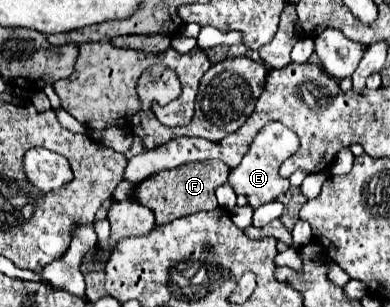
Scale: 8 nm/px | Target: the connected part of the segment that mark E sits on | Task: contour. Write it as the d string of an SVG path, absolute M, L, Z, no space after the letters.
M281 123L265 125L257 133L257 137L253 139L253 143L251 143L249 151L245 153L243 161L239 163L239 167L231 169L229 185L233 187L233 191L237 195L245 195L247 197L247 205L253 207L253 209L257 209L257 207L261 207L265 203L275 201L277 197L281 197L289 189L289 181L279 175L279 165L287 157L295 155L297 149L299 149L299 137L297 137L295 131L291 131L289 127L285 127Z

